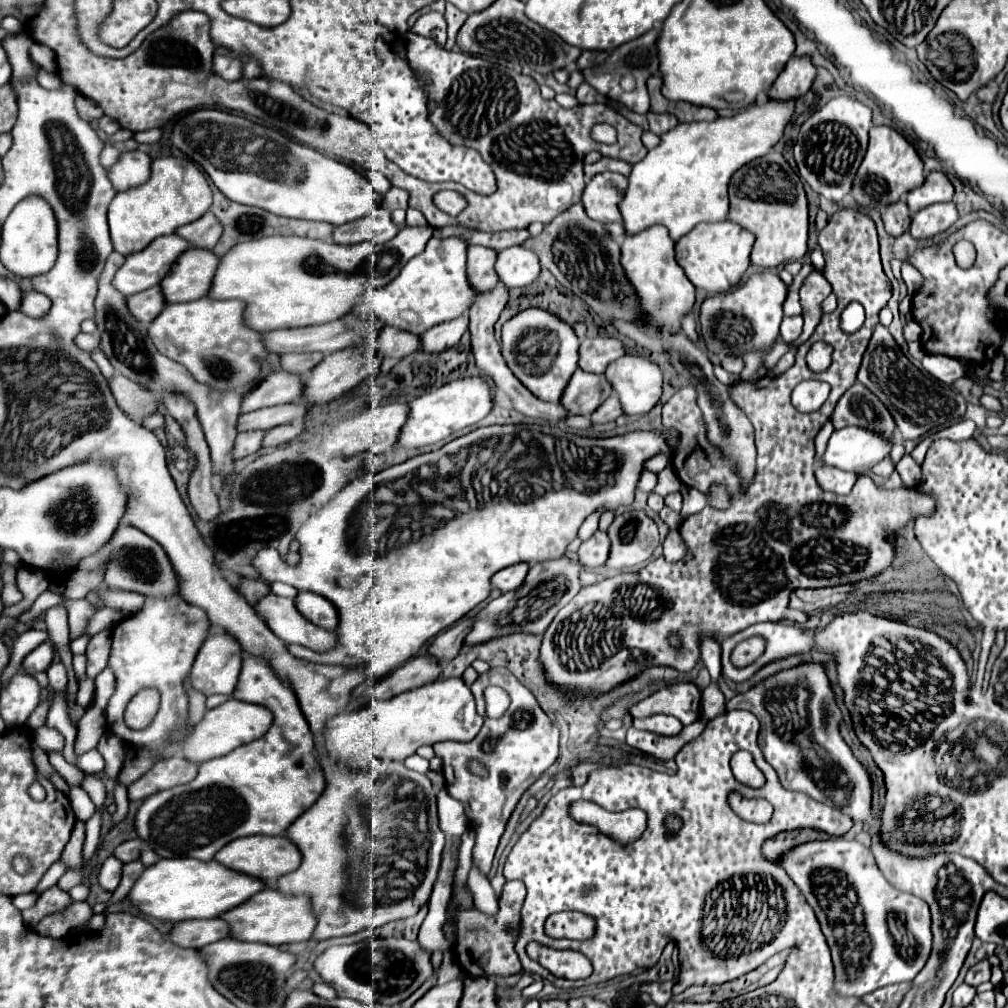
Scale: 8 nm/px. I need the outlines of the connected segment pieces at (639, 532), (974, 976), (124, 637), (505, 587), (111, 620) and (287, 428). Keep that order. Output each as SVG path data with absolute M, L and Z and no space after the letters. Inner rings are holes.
M640 511L618 513L608 529L608 537L610 557L606 561L606 567L612 569L642 565L660 545L656 523Z
M980 961L980 963L976 963L974 967L968 969L964 983L976 987L976 985L988 981L988 979L990 979L990 963L988 961Z
M170 597L170 599L158 599L158 601L150 601L146 599L144 607L140 613L120 621L114 629L112 629L112 651L110 651L110 659L108 659L108 667L114 671L114 677L116 677L116 691L114 695L110 697L108 701L108 707L106 707L106 723L108 723L108 729L112 735L116 735L118 739L122 739L124 743L130 743L132 747L144 747L148 751L152 751L152 755L160 761L162 759L162 751L166 749L166 745L170 743L170 739L186 739L194 725L190 725L188 721L188 695L184 691L184 679L194 663L194 657L200 649L200 645L204 643L206 639L206 631L210 627L210 621L206 617L206 613L186 601L182 601L182 597ZM148 687L154 687L158 689L158 695L160 696L159 708L162 703L161 712L157 712L154 717L154 721L146 727L146 729L130 729L126 723L124 723L124 709L126 709L126 703L142 689L148 689Z
M516 563L516 565L510 565L502 571L498 571L494 577L492 577L492 585L496 589L500 589L502 593L508 593L512 589L518 589L528 573L530 565L528 563Z
M102 607L102 609L98 609L98 611L88 619L88 625L86 625L84 635L96 635L98 631L112 627L112 625L118 623L120 619L122 619L122 617L120 617L118 611L112 611L112 609Z
M292 423L292 425L278 425L270 431L266 431L264 439L262 439L262 447L278 447L282 443L292 441L296 435L302 433L302 425Z

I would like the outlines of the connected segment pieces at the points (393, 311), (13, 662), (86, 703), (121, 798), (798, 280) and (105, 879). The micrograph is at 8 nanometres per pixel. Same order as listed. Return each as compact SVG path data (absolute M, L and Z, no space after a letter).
M432 237L426 249L420 255L412 257L392 283L362 293L356 299L354 307L350 309L350 315L360 319L370 311L384 325L414 335L422 335L426 329L462 315L466 309L470 309L472 301L474 291L470 291L470 285L466 281L466 243L454 237L452 239Z
M24 631L18 637L18 641L14 643L14 653L12 653L12 659L10 659L8 667L2 671L2 679L8 681L18 671L18 665L22 663L22 659L26 657L26 653L30 653L36 645L40 645L46 639L48 639L46 631Z
M86 677L86 679L80 683L80 691L78 691L76 703L78 703L82 709L90 709L90 707L92 707L92 699L94 699L94 679Z
M116 785L114 799L116 799L116 813L112 815L112 825L118 825L128 813L128 793L122 785Z
M804 259L804 265L802 265L800 273L788 285L788 295L786 295L786 301L784 301L784 315L800 315L802 313L802 307L800 307L800 301L798 301L798 289L800 289L802 281L806 279L806 275L810 271L812 271L812 265L810 265L808 259Z
M108 857L100 871L98 871L98 885L104 889L104 891L114 891L118 887L118 881L120 881L120 875L122 875L122 863L116 859L116 857Z

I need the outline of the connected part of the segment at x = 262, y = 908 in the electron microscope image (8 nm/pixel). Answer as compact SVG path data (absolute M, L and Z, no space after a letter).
M264 889L262 893L252 895L242 905L230 909L228 913L222 913L220 919L228 923L232 939L258 941L258 943L268 943L268 945L308 941L316 925L316 919L310 913L310 905L306 897L288 897L288 895L278 893L276 889Z

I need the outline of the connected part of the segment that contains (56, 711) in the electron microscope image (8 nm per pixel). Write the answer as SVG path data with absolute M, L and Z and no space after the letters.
M60 693L54 695L52 703L50 703L50 711L48 711L48 719L46 719L46 725L58 729L64 739L66 739L66 745L64 745L64 757L68 759L70 755L74 755L74 739L76 739L76 729L74 725L70 723L70 717L68 717L68 705L64 701L64 697Z

